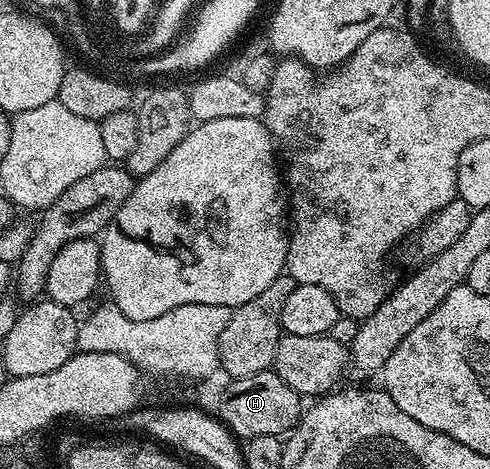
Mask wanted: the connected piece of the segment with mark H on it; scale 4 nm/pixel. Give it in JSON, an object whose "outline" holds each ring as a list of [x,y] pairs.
{"outline":[[[273,371],[258,373],[257,375],[245,375],[226,382],[227,390],[219,397],[219,410],[217,416],[236,438],[246,439],[257,435],[290,434],[291,430],[299,423],[305,405],[301,395],[285,383]]]}

